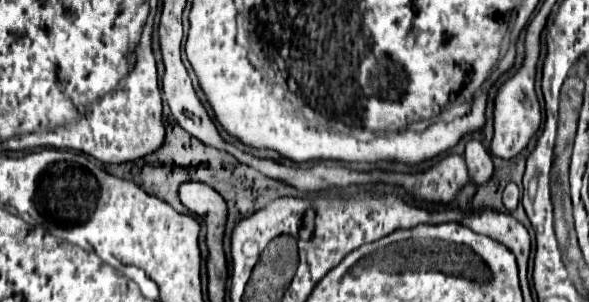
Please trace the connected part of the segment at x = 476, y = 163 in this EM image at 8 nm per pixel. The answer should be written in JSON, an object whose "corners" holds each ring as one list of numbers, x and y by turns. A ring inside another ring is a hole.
{"corners":[[469,139,465,145,465,161,469,167,469,177,475,183,485,183,493,175,493,161,489,151,475,139]]}

